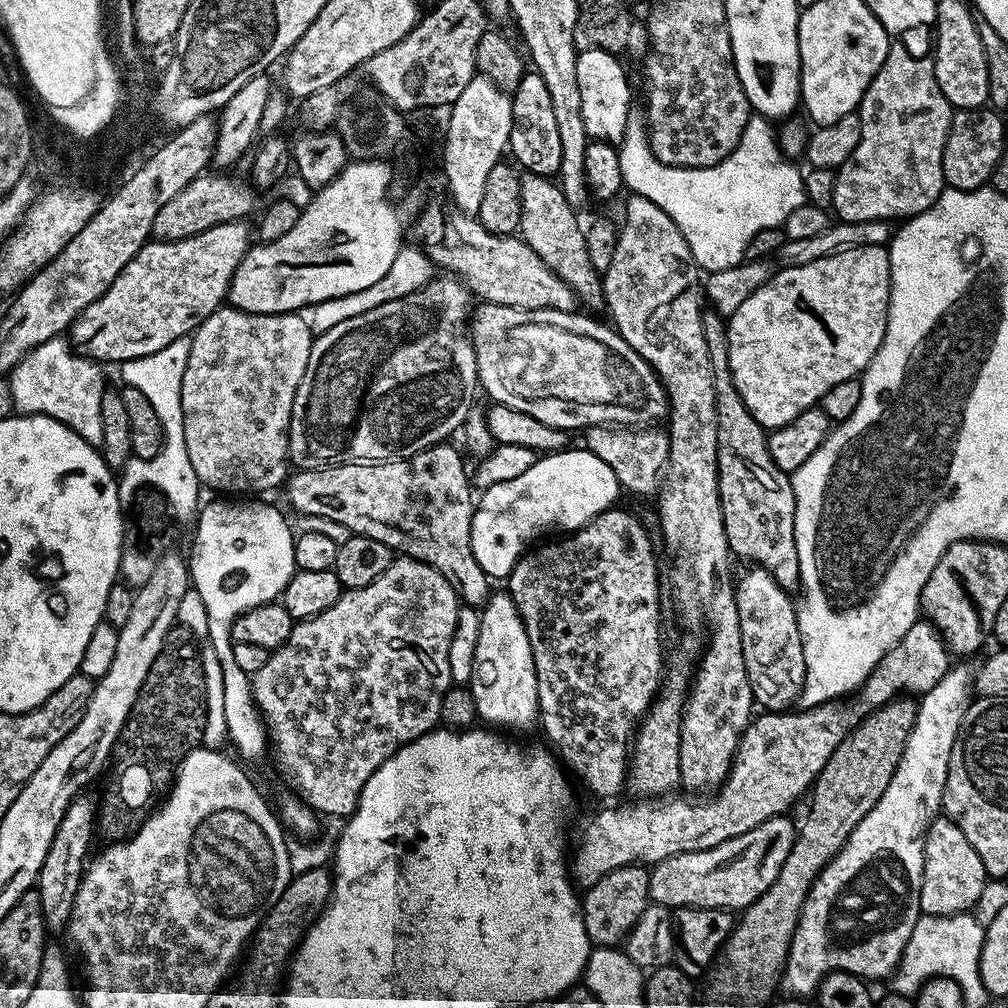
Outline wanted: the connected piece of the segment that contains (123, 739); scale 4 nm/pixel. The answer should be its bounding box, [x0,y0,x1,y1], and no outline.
[114,626,208,765]

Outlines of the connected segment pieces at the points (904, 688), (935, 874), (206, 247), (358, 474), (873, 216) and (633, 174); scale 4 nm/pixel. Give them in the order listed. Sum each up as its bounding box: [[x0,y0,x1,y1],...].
[[570,618,950,890],[920,818,989,916],[70,222,250,362],[286,444,490,605],[831,43,953,222],[618,118,806,273]]

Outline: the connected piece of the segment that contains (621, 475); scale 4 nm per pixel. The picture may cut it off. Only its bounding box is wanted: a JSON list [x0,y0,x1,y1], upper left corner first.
[582,424,668,497]

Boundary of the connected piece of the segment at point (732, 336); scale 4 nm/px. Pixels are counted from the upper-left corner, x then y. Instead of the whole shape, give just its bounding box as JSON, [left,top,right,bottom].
[727,244,892,430]

